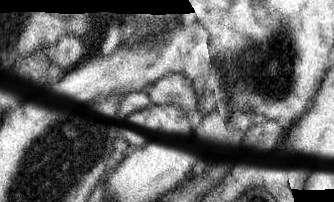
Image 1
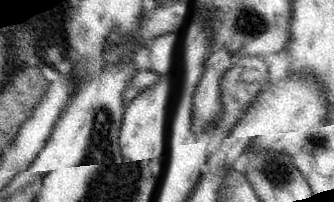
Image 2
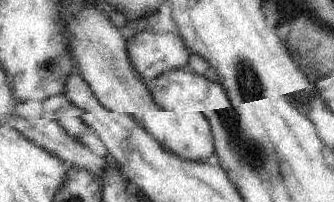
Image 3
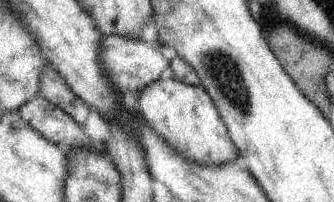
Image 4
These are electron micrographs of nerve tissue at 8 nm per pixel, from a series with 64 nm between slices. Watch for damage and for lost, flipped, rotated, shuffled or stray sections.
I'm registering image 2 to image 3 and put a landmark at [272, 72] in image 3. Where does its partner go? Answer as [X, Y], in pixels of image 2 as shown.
[77, 111]

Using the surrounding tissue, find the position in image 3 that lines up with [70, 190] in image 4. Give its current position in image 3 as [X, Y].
[55, 193]

